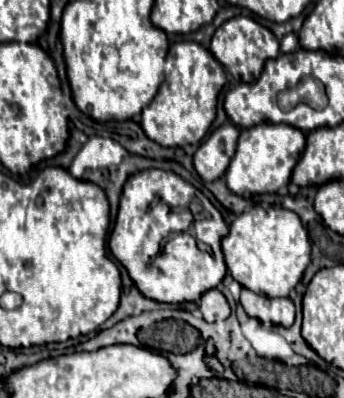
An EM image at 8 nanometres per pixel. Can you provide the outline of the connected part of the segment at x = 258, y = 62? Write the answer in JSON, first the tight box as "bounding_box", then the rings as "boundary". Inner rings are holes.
{"bounding_box":[210,16,280,82],"boundary":[[[236,16],[228,22],[224,22],[212,36],[212,44],[210,44],[210,52],[214,54],[214,58],[232,74],[234,80],[238,82],[256,82],[262,68],[264,68],[264,62],[270,60],[270,58],[276,58],[280,54],[280,48],[278,48],[278,40],[276,36],[264,28],[262,24],[254,22],[252,18],[246,18],[246,16]]]}

